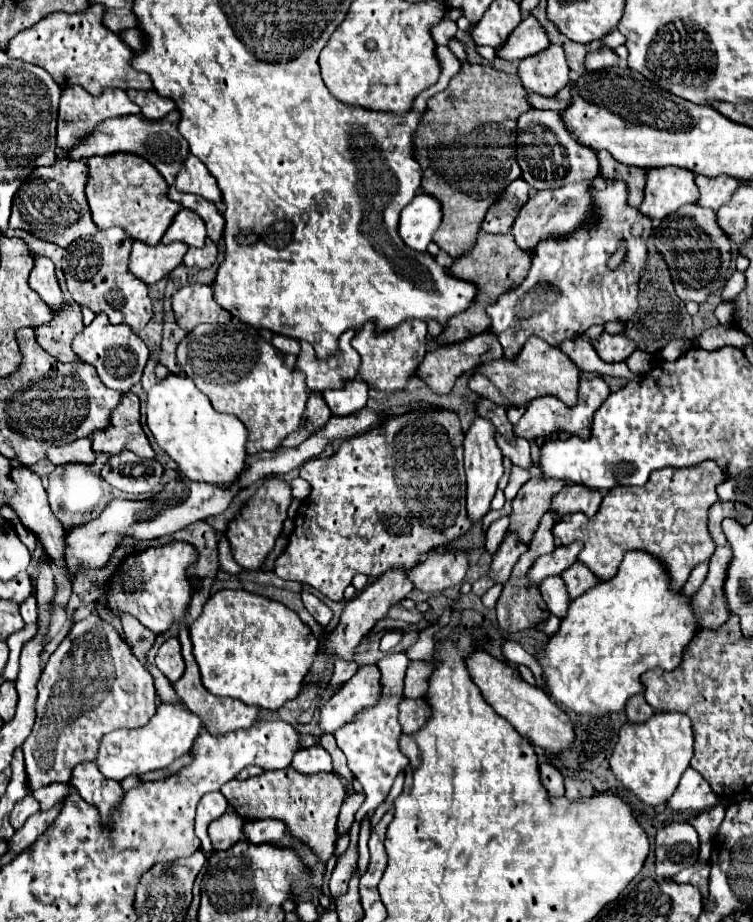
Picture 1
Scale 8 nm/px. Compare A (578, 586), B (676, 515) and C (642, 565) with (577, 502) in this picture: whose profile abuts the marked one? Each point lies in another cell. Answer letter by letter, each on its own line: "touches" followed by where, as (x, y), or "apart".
A: apart
B: touches (581, 512)
C: apart

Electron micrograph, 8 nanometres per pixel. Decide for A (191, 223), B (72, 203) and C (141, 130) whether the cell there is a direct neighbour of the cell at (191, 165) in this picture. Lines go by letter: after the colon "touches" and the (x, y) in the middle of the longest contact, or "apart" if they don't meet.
A: apart
B: apart
C: touches (180, 169)

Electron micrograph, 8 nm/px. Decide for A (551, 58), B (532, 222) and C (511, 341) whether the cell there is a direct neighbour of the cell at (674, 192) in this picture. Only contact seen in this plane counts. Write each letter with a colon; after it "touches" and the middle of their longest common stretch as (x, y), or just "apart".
A: apart
B: apart
C: touches (644, 214)

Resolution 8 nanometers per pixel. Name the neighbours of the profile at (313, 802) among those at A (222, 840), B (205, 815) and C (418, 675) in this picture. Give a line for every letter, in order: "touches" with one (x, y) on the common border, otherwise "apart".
A: touches (239, 815)
B: touches (224, 796)
C: apart

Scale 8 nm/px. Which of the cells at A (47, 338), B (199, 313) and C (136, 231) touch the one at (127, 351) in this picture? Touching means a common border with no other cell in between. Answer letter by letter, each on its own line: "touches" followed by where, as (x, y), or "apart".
A: touches (72, 342)
B: apart
C: apart

